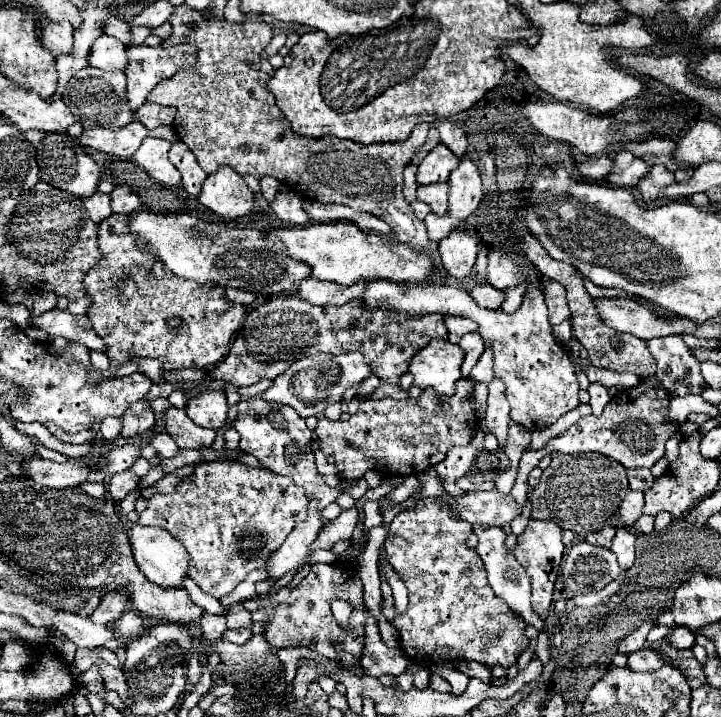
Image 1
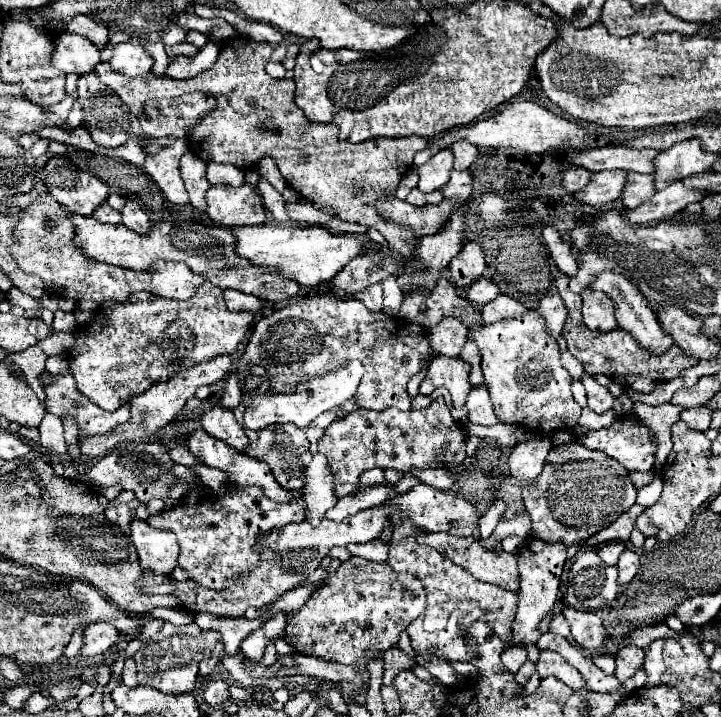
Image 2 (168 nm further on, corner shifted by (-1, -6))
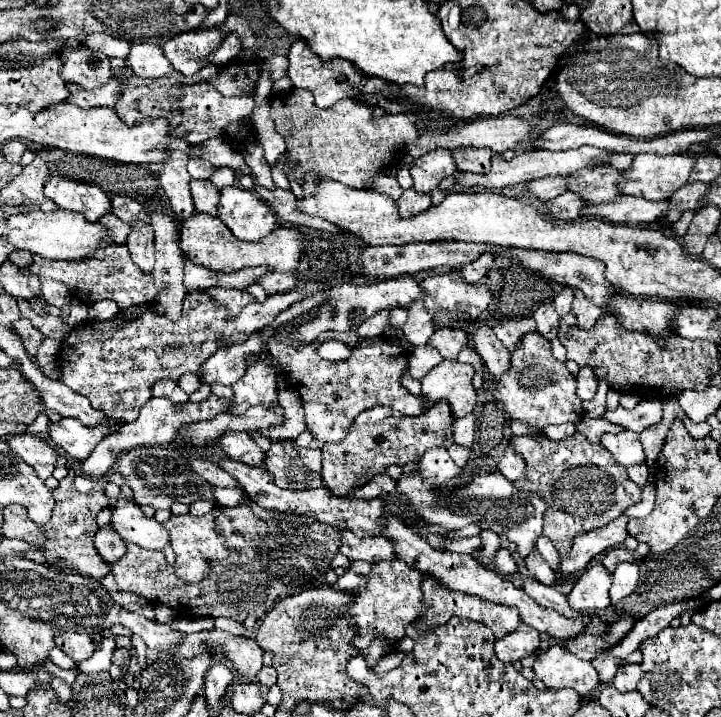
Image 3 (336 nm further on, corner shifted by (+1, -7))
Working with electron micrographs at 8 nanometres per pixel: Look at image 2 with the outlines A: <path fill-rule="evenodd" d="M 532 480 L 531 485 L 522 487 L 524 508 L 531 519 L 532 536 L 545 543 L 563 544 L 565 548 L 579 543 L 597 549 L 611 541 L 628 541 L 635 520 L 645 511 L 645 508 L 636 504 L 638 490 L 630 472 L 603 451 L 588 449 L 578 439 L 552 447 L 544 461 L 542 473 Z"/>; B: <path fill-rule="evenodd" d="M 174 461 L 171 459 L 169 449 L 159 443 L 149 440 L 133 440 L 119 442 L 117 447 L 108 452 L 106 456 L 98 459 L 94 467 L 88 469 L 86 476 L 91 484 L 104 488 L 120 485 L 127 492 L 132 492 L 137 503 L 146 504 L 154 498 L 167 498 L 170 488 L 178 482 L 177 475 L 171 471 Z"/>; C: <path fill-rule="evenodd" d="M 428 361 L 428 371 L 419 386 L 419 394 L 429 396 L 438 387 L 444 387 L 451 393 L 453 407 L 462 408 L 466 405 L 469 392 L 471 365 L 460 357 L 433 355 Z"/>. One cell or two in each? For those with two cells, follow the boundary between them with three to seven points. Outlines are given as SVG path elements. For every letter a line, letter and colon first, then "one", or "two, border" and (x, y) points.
A: two, border (635, 504), (627, 508), (609, 524), (589, 536), (585, 540), (585, 544)
B: one
C: one

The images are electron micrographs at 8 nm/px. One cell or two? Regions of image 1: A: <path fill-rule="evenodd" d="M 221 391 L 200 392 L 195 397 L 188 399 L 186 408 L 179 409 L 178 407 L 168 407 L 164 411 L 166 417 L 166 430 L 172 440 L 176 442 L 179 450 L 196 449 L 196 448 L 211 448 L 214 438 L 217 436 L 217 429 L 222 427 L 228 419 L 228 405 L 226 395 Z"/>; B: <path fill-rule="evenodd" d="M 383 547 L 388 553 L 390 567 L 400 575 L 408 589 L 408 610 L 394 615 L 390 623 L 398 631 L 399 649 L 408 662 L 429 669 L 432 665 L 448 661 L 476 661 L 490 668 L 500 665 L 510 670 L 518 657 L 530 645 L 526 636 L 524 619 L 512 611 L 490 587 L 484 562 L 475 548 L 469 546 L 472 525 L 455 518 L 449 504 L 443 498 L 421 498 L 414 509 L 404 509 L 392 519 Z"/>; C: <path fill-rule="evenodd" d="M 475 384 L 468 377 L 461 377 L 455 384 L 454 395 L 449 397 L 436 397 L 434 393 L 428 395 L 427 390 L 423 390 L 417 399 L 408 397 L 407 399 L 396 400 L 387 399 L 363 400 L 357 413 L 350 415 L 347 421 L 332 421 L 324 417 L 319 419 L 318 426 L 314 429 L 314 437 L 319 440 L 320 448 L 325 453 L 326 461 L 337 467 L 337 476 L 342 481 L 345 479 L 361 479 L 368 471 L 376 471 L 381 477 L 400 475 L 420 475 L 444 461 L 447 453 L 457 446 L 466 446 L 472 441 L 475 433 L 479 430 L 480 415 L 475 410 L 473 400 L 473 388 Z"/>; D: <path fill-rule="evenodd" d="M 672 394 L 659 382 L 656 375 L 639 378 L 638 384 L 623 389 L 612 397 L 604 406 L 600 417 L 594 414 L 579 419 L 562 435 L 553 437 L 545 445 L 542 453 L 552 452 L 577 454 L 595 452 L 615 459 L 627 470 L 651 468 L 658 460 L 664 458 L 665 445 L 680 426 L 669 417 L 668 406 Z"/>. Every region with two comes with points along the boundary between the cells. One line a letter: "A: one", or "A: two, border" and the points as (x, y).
A: two, border (185, 409), (185, 414), (193, 422), (215, 430)
B: one
C: one
D: one

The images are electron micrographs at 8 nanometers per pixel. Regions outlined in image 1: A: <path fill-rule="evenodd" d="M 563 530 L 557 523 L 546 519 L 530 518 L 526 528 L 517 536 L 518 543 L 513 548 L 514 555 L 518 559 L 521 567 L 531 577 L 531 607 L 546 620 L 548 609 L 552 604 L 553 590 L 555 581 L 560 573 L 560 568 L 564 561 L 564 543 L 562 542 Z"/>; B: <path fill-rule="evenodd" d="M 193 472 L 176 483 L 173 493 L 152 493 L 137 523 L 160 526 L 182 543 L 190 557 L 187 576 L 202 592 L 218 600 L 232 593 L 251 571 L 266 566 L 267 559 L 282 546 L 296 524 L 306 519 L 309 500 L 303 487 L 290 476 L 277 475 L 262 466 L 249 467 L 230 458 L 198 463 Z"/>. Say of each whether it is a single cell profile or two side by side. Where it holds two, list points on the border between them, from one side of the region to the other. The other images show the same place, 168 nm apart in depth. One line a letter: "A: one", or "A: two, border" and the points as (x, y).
A: one
B: one

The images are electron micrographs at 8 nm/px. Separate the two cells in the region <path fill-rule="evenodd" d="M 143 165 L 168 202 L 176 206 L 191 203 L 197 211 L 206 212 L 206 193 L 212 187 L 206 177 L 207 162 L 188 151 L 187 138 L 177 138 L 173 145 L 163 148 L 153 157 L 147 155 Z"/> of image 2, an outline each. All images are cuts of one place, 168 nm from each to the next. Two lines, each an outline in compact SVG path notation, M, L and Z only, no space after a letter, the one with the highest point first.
M177 138L173 145L163 148L153 157L147 155L143 164L148 176L159 186L164 198L176 206L190 203L180 174L180 160L187 150L187 138Z
M192 151L185 152L180 160L180 174L192 207L206 212L206 193L211 186L206 177L207 162Z

